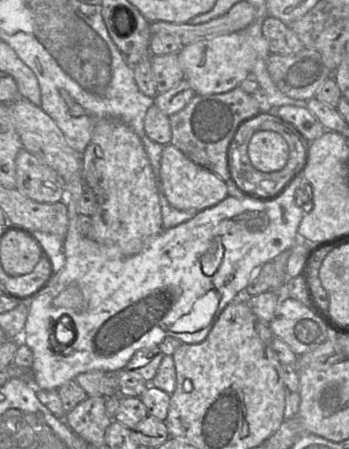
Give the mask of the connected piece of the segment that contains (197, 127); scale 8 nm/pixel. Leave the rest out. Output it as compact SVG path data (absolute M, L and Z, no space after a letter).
M240 86L219 94L196 94L191 101L180 111L169 116L172 137L170 144L177 147L185 156L194 163L212 171L224 181L231 179L228 166L228 147L240 124L253 118L261 112L257 101L252 94L245 92Z

